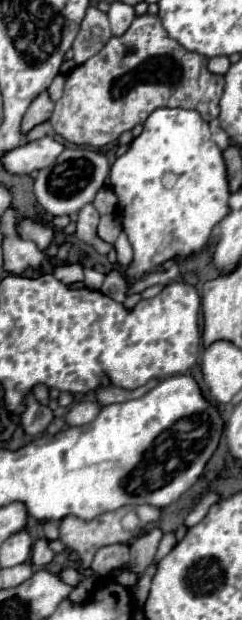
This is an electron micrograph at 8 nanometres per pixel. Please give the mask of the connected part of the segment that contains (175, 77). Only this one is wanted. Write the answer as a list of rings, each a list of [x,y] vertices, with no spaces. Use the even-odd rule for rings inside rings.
[[[138,16],[134,18],[128,32],[120,38],[112,36],[108,44],[90,60],[84,62],[84,66],[76,66],[68,76],[64,84],[64,96],[56,102],[54,114],[50,118],[56,134],[60,134],[64,140],[72,144],[88,144],[88,146],[106,146],[108,142],[118,140],[118,136],[126,130],[132,130],[136,124],[144,124],[146,118],[156,108],[188,108],[200,112],[200,116],[210,122],[218,116],[218,100],[222,96],[224,78],[214,76],[206,68],[208,58],[184,50],[176,40],[168,38],[168,32],[162,28],[162,22],[158,16]]]

